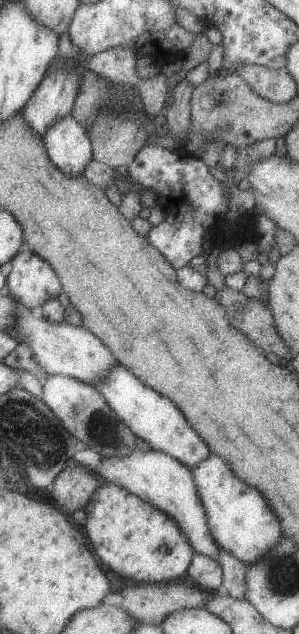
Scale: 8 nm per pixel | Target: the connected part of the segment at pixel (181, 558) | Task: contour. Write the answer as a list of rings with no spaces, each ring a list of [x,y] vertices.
[[[100,484],[84,512],[86,522],[82,532],[100,558],[100,564],[110,572],[142,584],[180,582],[186,576],[196,550],[166,512],[116,484]]]

